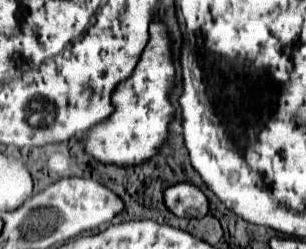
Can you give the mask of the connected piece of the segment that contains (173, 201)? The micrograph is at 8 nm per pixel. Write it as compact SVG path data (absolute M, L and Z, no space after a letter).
M177 183L165 189L165 205L177 217L205 217L209 211L207 197L191 183Z

